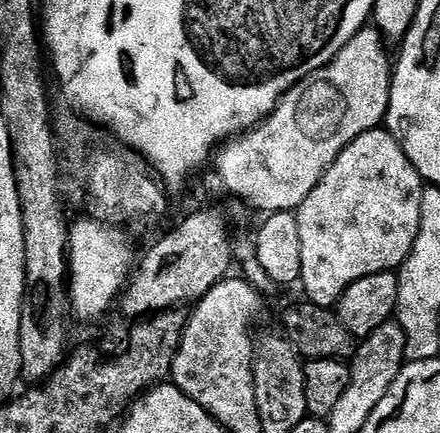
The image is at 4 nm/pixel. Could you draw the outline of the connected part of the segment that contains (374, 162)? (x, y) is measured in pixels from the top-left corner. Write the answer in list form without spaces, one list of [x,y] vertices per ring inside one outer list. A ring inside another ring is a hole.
[[[375,129],[356,137],[356,141],[349,143],[340,153],[340,157],[336,157],[333,165],[326,170],[324,177],[316,185],[316,189],[312,189],[312,193],[308,193],[308,197],[299,205],[296,212],[300,225],[300,265],[302,266],[300,287],[306,290],[305,298],[309,302],[315,303],[317,307],[333,308],[348,289],[348,285],[360,281],[360,277],[368,277],[372,273],[384,273],[385,271],[397,272],[401,268],[402,262],[412,253],[412,245],[420,233],[423,190],[424,181],[420,177],[420,173],[414,168],[412,161],[408,161],[404,149],[400,149],[396,137],[392,137],[389,131]]]

